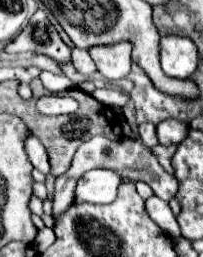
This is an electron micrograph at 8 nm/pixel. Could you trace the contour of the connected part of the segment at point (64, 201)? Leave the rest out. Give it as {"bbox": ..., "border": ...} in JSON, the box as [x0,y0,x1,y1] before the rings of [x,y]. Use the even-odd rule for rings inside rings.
{"bbox":[53,136,177,218],"border":[[[93,136],[91,140],[83,142],[75,156],[73,156],[73,164],[71,168],[63,174],[63,176],[57,176],[57,182],[55,182],[55,198],[53,198],[53,216],[57,218],[57,214],[61,214],[65,208],[69,208],[73,204],[73,194],[75,194],[75,186],[77,186],[77,180],[87,172],[87,170],[93,170],[93,168],[99,168],[99,166],[105,166],[109,170],[115,170],[115,172],[121,172],[121,176],[125,180],[143,180],[145,184],[149,184],[155,192],[155,196],[159,196],[161,200],[169,202],[175,192],[177,192],[177,180],[175,176],[167,174],[161,164],[157,162],[157,158],[151,154],[149,148],[145,148],[143,144],[135,142],[135,140],[129,140],[129,138],[123,138],[123,140],[109,140],[105,136]]]}

